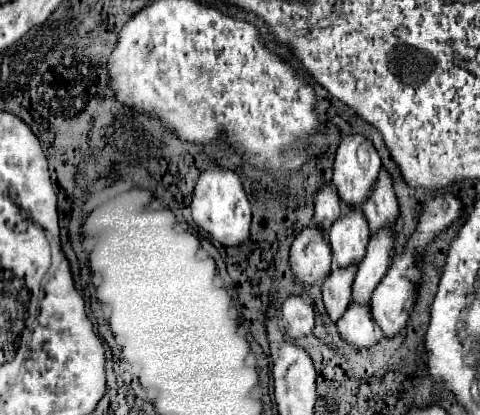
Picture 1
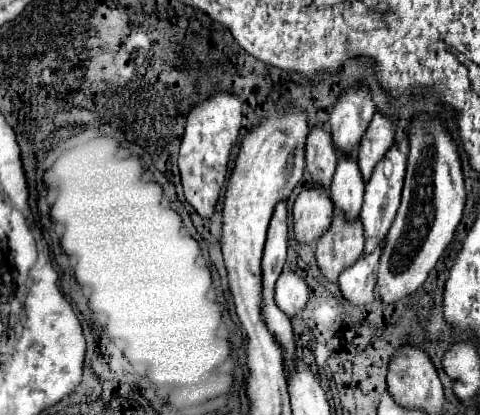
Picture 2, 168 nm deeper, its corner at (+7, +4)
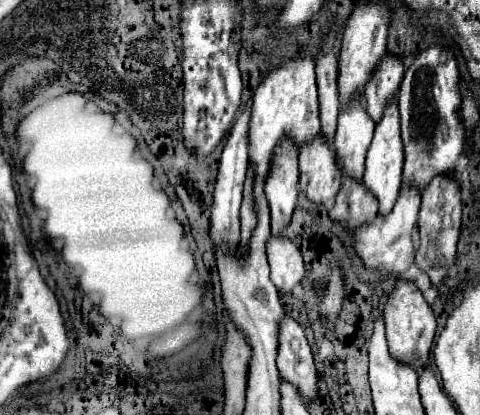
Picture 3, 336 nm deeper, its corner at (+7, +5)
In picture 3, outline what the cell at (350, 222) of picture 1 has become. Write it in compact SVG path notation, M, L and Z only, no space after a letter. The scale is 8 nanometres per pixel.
M355 93L339 109L337 133L333 139L337 161L343 167L345 175L361 177L365 171L365 155L373 137L373 119L365 109L363 93Z

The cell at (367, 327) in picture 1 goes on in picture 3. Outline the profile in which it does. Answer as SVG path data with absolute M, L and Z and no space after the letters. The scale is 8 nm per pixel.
M403 185L399 191L399 199L389 215L377 215L373 221L369 221L369 225L361 225L357 229L355 249L367 269L377 271L379 267L383 267L383 271L387 273L403 275L413 265L415 261L413 229L417 225L419 207L421 207L421 191L413 185Z

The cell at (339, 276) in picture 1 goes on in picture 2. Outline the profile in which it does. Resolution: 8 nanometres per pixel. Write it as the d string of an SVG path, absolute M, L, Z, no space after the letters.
M337 212L331 228L321 236L315 246L315 258L321 274L329 282L337 282L341 270L351 266L363 252L363 226L361 222L345 222Z

